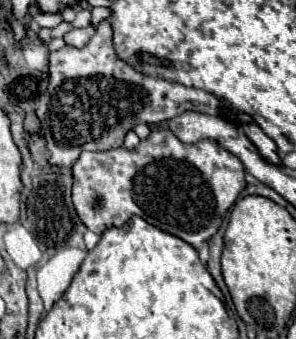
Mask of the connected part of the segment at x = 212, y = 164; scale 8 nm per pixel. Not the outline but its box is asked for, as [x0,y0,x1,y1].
[72,130,248,250]

